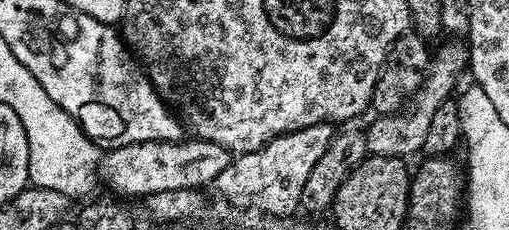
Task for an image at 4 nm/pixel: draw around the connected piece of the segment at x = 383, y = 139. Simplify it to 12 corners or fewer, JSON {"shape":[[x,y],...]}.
{"shape":[[463,44],[435,50],[404,113],[363,130],[374,157],[408,159],[466,69]]}

